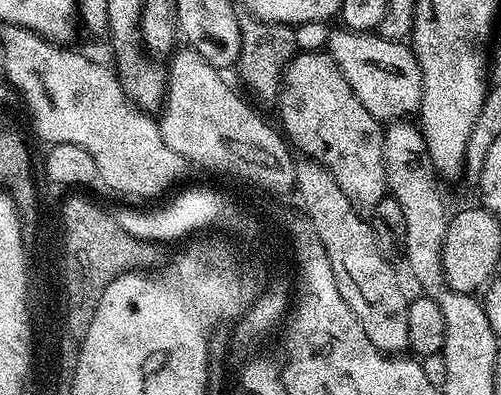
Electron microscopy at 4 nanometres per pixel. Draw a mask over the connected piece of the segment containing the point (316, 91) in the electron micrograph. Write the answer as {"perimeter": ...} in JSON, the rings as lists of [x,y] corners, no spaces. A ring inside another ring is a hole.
{"perimeter":[[[299,51],[297,56],[290,60],[290,65],[282,74],[282,91],[278,93],[277,107],[282,107],[282,124],[285,135],[293,144],[311,160],[317,160],[336,178],[336,186],[348,194],[348,202],[361,216],[373,217],[377,204],[388,196],[386,182],[386,163],[384,162],[384,128],[377,116],[374,116],[356,98],[352,86],[348,86],[348,78],[336,66],[336,62],[330,57],[329,51],[306,52]]]}

